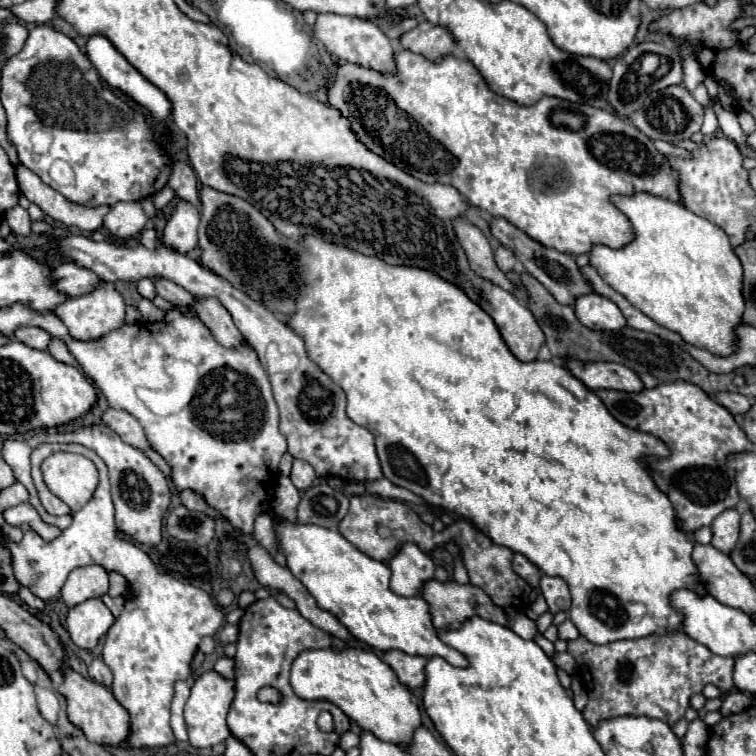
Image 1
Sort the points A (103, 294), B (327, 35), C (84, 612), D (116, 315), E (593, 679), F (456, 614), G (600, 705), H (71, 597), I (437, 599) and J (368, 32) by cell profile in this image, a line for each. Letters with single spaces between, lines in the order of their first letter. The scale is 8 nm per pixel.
A D
B J
C
E G
F I
H

